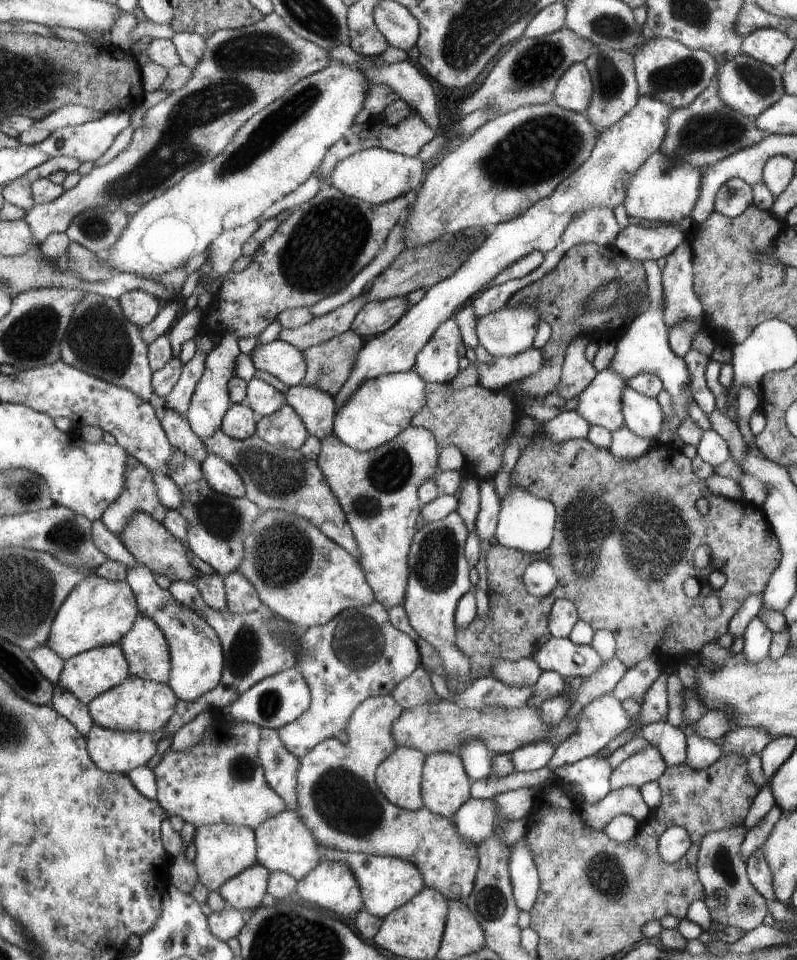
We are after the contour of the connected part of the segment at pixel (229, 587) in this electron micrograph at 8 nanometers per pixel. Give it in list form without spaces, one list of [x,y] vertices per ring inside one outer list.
[[[238,571],[224,577],[223,583],[227,598],[227,610],[230,613],[242,614],[255,611],[263,602],[251,580]]]

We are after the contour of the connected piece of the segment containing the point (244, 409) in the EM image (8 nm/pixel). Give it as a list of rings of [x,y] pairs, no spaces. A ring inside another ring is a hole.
[[[232,404],[226,411],[221,430],[234,439],[245,439],[256,434],[257,424],[261,418],[261,414],[254,412],[247,405]]]

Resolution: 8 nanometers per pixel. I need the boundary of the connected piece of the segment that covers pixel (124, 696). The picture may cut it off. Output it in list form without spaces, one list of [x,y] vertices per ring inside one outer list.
[[[131,675],[124,684],[98,696],[90,708],[98,725],[117,731],[157,731],[165,727],[179,701],[168,684],[152,682]]]

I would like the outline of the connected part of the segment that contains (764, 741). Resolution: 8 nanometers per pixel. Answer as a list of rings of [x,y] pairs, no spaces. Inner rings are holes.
[[[734,727],[726,733],[718,744],[721,746],[722,754],[734,753],[749,758],[764,750],[774,740],[773,736],[763,728]]]

